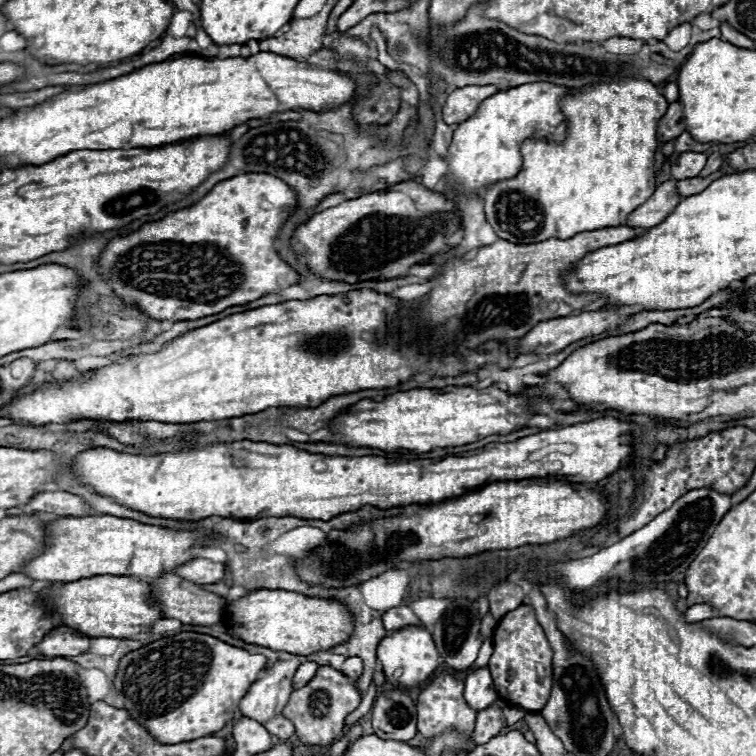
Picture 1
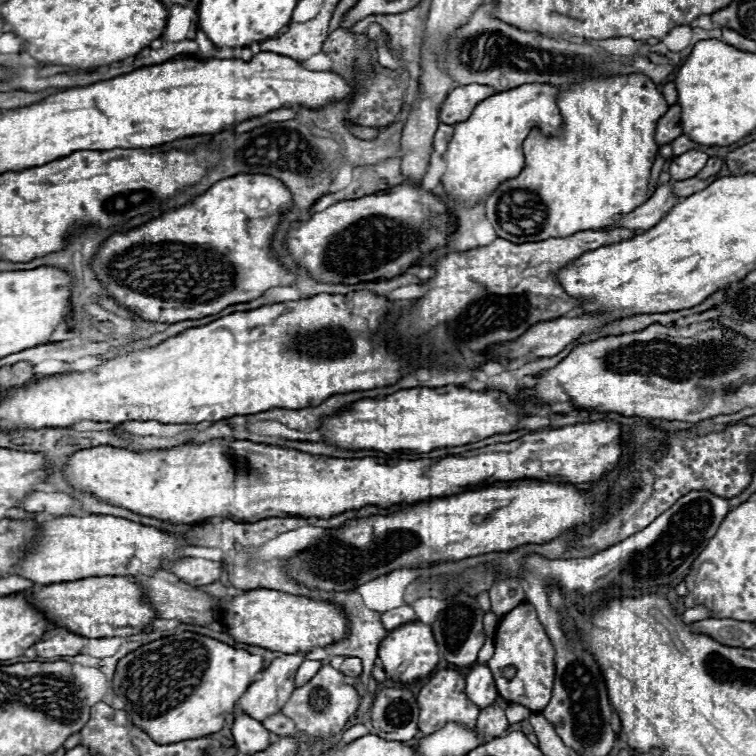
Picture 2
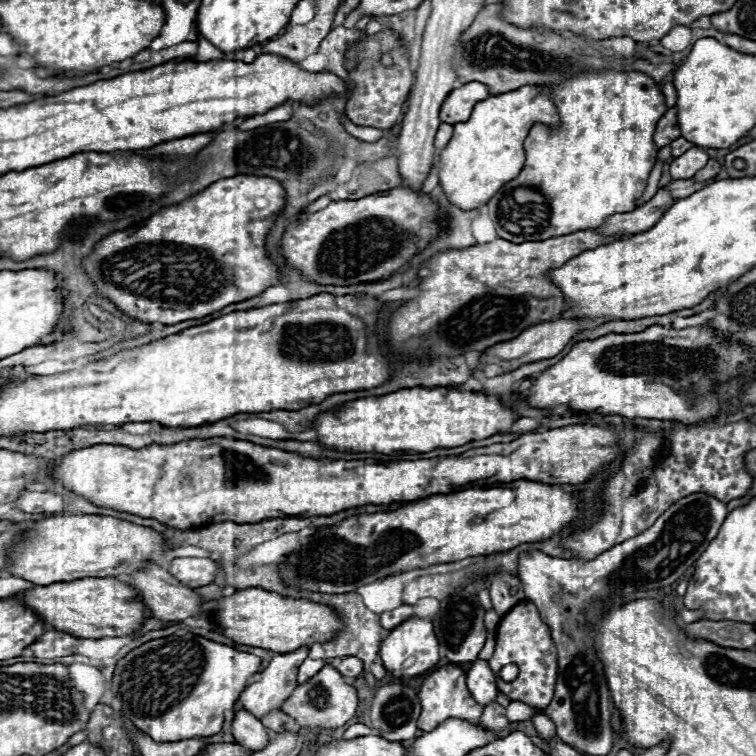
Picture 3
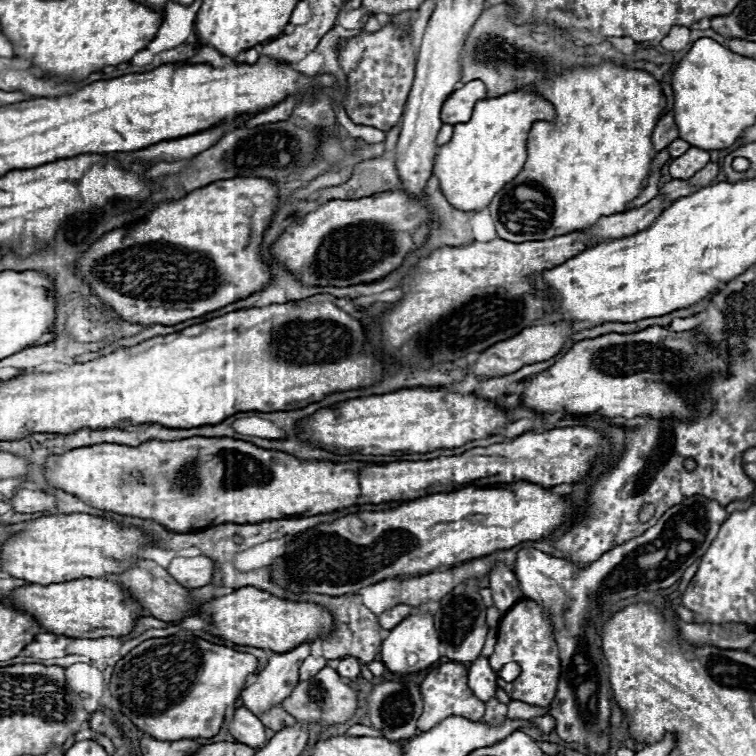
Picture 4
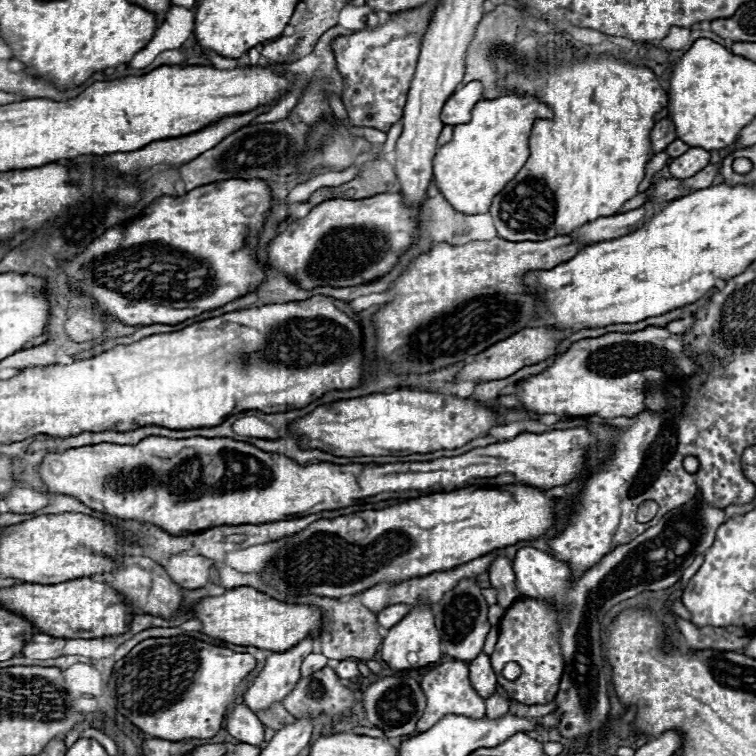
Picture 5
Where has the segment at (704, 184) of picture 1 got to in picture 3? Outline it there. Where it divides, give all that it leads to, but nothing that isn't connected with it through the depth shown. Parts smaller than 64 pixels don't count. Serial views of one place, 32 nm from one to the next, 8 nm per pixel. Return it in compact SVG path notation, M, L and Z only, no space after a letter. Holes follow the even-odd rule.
M672 180L670 184L666 184L666 190L670 192L670 196L674 198L682 198L682 196L690 196L694 192L698 192L704 184L698 184L694 180Z

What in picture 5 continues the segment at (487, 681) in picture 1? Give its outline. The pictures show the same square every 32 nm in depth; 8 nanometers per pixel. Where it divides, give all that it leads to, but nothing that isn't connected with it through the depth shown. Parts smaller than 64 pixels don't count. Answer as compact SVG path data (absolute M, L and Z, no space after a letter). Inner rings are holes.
M482 652L470 662L470 680L472 680L472 686L476 688L476 692L482 698L488 698L496 692L496 674L490 666L488 654Z

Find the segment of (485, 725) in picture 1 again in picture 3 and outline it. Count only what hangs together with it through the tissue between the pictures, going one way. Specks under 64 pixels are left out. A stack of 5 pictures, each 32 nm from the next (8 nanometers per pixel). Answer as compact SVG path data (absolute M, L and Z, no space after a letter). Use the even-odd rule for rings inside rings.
M490 702L490 704L484 706L480 726L488 728L488 730L502 730L508 724L508 718L504 714L506 714L504 706L500 706L498 702Z

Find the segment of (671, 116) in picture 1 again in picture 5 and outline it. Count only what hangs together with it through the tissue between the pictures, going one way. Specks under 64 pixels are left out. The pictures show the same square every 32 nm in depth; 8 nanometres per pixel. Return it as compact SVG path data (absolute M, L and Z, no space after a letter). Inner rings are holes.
M668 118L654 124L654 128L650 132L650 144L652 144L654 154L662 152L674 140L676 140L676 132L674 132L674 126L672 126L672 122Z

